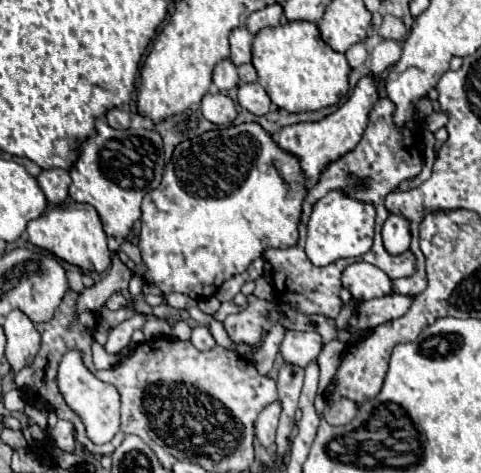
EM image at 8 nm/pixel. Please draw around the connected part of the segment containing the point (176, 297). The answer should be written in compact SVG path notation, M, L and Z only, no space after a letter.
M167 294L165 298L169 300L169 306L173 308L191 308L193 304L197 304L193 298L187 298L185 294Z

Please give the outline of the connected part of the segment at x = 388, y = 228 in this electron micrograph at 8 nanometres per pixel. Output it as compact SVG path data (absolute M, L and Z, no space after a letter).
M391 214L383 226L383 246L389 254L397 256L409 250L411 234L409 234L409 222L403 216Z

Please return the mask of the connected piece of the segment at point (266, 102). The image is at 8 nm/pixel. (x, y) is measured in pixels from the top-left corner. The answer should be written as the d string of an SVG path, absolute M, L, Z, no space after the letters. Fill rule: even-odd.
M251 82L239 86L239 104L255 116L263 116L269 112L271 100L259 82Z

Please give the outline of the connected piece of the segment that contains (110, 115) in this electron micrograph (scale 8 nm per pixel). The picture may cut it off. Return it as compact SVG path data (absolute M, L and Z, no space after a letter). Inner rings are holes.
M113 108L113 110L107 112L107 122L109 122L111 128L121 130L121 128L129 128L131 116L129 116L129 112L125 112L125 110L121 110L121 108Z

